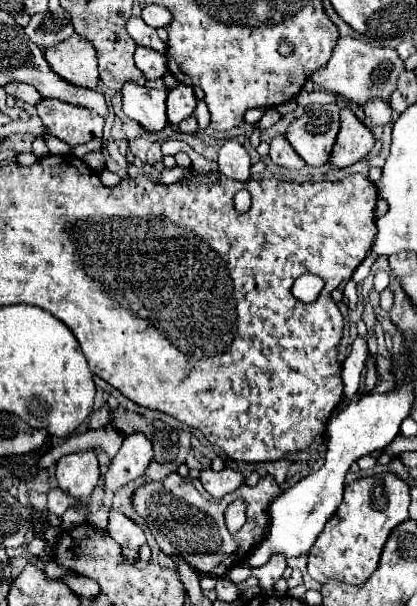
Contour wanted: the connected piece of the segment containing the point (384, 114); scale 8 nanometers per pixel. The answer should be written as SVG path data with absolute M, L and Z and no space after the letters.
M375 100L375 102L365 102L365 106L361 106L365 116L375 124L375 126L383 126L391 120L391 106L387 102Z

